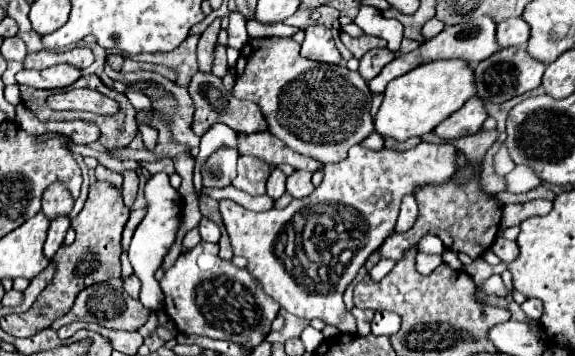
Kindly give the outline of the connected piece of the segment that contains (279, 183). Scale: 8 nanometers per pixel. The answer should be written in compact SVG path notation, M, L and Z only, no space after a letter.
M273 170L271 176L267 178L267 196L277 200L285 194L285 174L281 170Z

